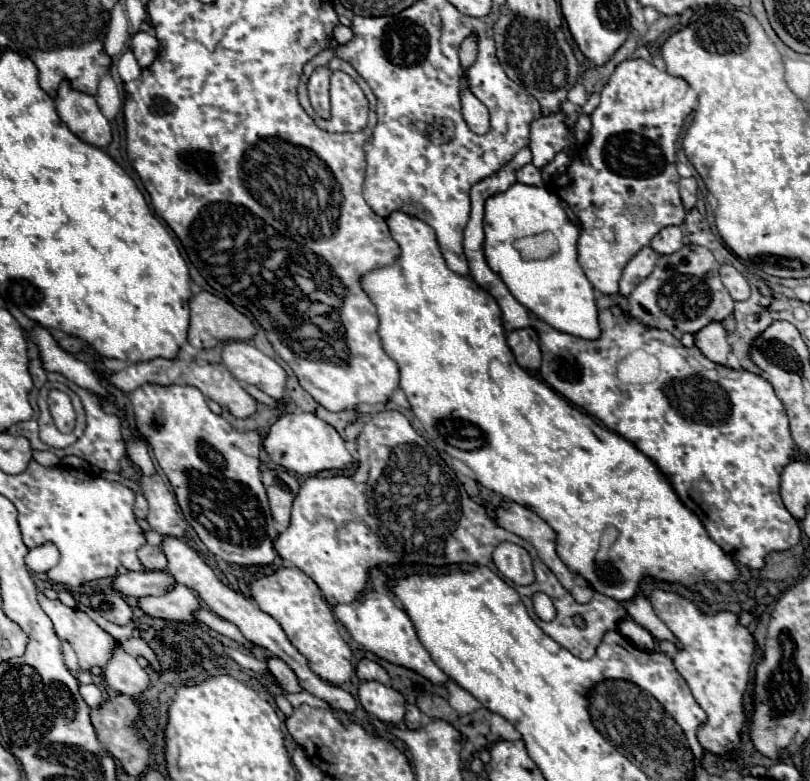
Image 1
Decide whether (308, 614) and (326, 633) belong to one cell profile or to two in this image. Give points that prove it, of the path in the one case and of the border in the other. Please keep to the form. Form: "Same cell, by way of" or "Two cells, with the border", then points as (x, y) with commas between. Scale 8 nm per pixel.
Same cell, by way of (313, 628)

